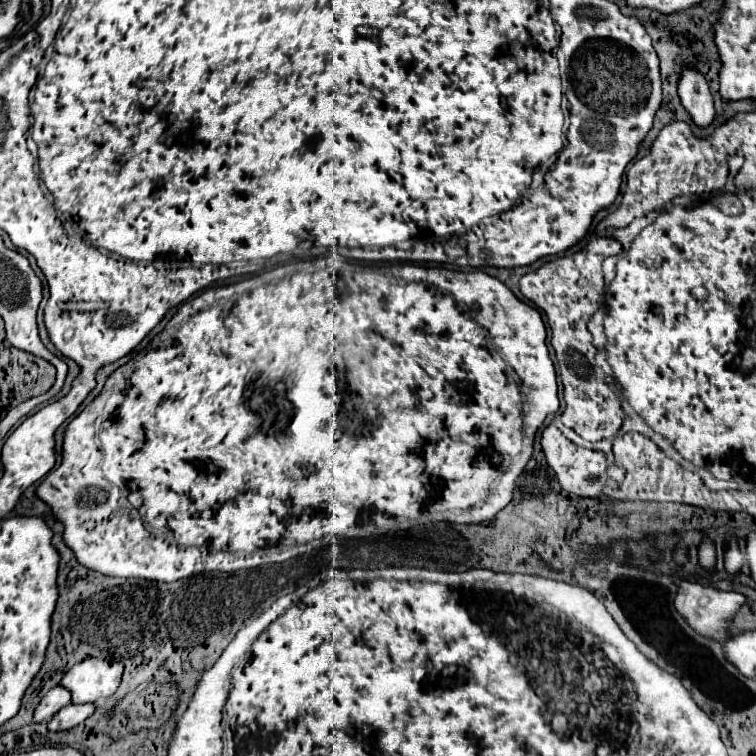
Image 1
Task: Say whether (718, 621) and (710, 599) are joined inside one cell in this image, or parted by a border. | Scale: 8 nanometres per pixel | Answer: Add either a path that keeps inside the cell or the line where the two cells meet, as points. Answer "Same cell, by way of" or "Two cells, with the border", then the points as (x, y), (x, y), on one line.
Same cell, by way of (712, 611)

